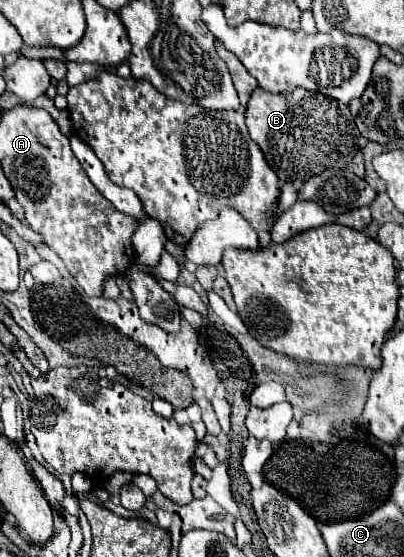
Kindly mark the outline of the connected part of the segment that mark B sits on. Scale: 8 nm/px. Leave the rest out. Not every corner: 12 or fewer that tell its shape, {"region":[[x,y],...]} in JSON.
{"region":[[255,89],[251,139],[297,189],[345,169],[359,133],[345,103]]}

